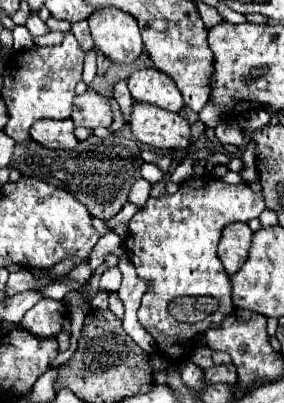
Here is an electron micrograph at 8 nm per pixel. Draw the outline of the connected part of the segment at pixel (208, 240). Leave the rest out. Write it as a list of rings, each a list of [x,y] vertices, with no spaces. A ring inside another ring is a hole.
[[[189,177],[177,193],[165,193],[159,199],[149,199],[129,221],[129,243],[125,243],[127,257],[133,261],[139,279],[153,281],[153,287],[141,299],[139,323],[153,335],[159,351],[171,361],[187,359],[189,351],[175,347],[189,341],[195,333],[219,325],[227,313],[233,311],[231,281],[217,257],[217,245],[223,227],[235,221],[249,221],[259,217],[265,209],[261,193],[255,193],[247,183],[229,185],[211,177]],[[181,295],[209,295],[219,301],[219,309],[201,323],[179,323],[169,311],[167,303]]]

